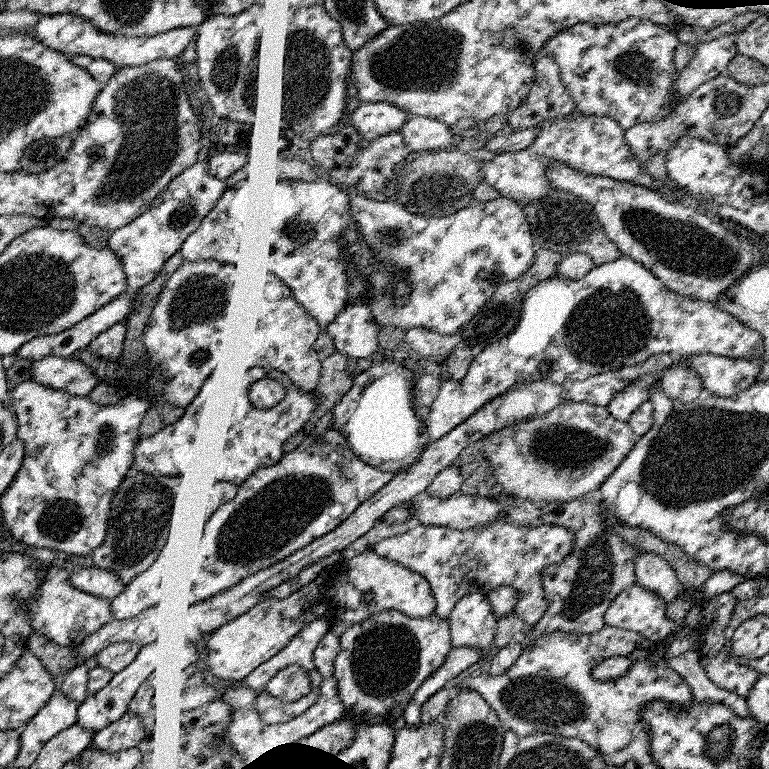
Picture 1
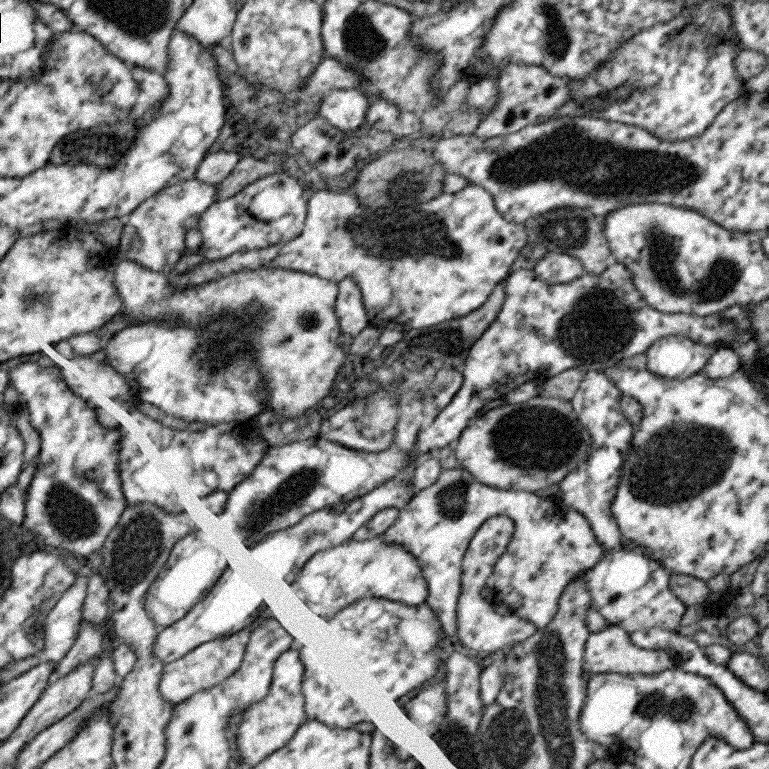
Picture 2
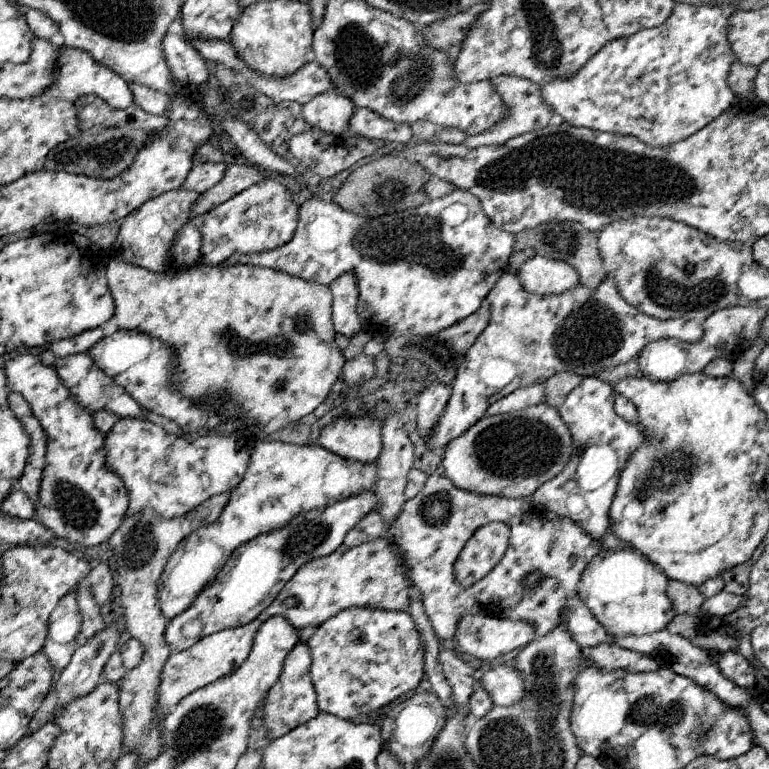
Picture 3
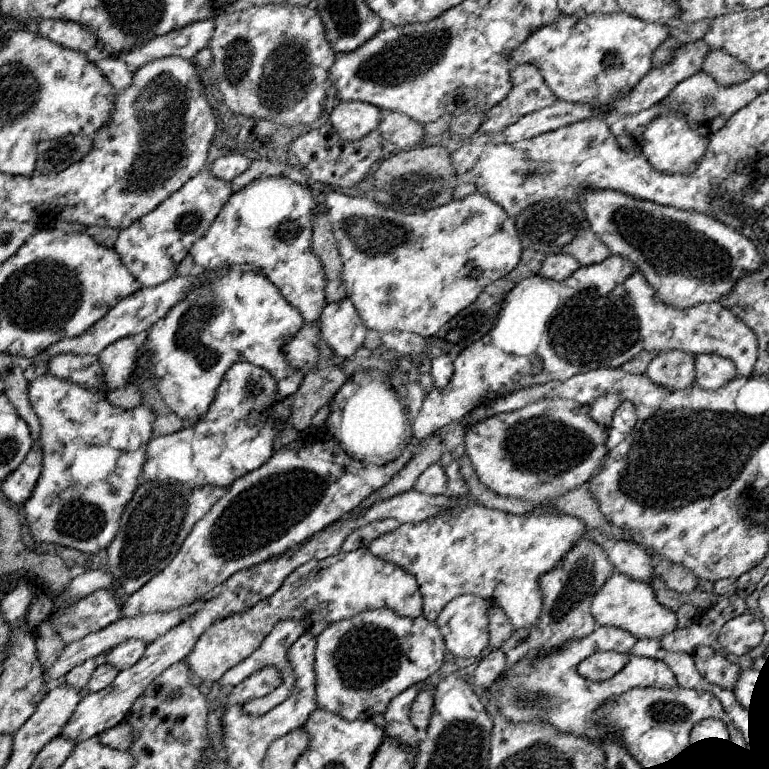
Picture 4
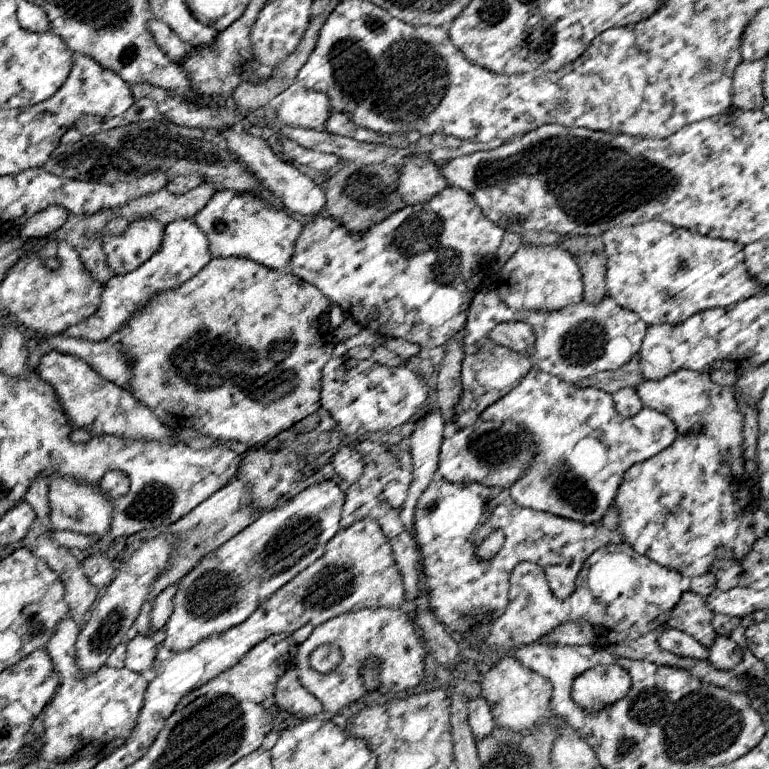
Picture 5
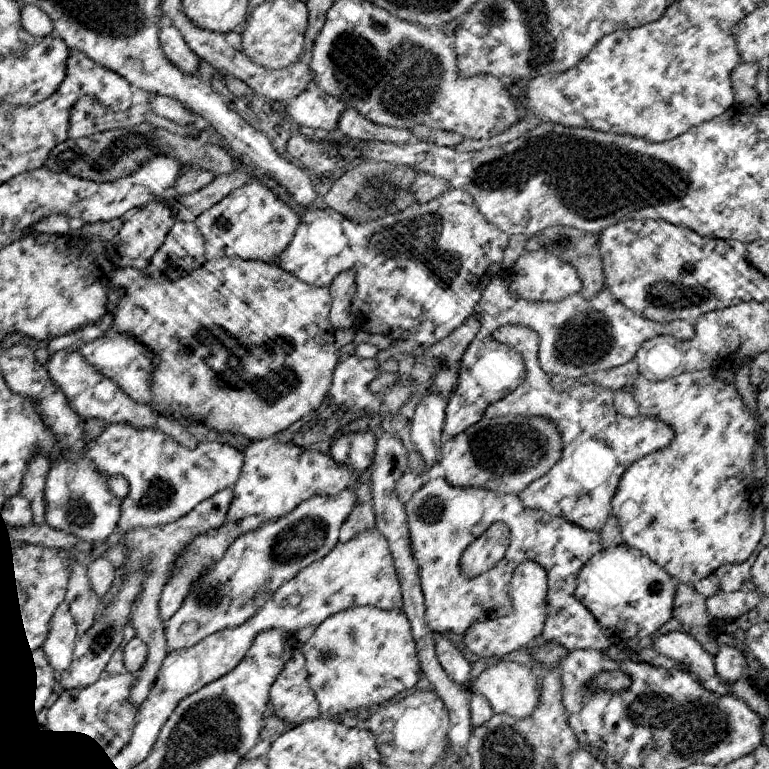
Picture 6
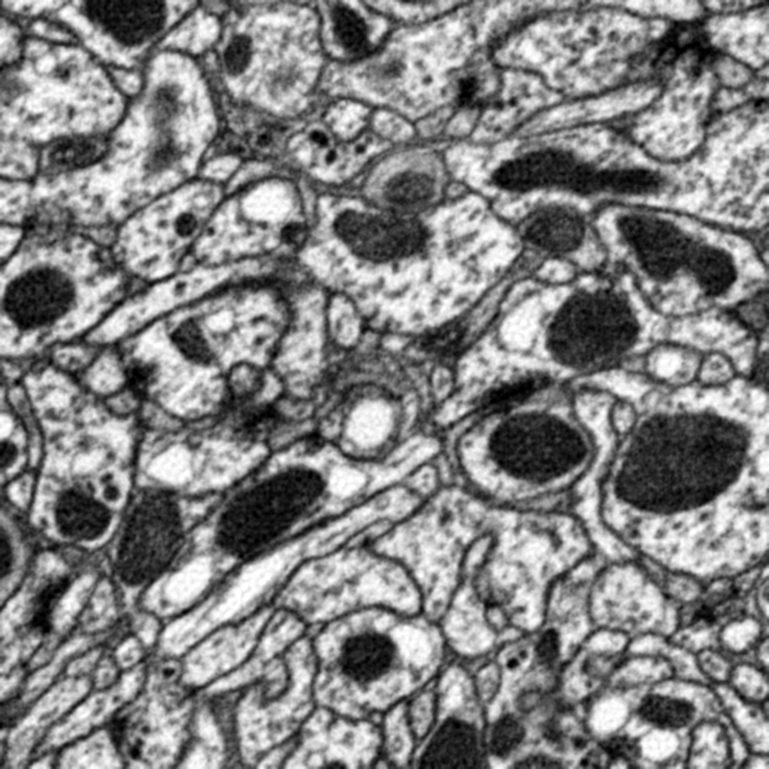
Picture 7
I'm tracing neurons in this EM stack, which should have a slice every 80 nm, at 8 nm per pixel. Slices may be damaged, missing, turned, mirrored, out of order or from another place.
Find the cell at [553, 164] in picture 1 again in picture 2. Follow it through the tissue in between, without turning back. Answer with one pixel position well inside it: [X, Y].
[681, 263]

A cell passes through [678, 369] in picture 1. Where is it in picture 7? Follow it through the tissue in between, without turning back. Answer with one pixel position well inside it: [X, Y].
[674, 365]

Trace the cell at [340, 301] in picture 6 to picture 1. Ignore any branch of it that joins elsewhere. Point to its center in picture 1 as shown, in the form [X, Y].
[354, 332]

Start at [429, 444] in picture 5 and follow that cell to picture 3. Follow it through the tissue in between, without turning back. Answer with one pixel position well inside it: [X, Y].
[432, 402]

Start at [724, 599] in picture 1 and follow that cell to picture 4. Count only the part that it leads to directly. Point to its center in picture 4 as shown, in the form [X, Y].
[718, 671]

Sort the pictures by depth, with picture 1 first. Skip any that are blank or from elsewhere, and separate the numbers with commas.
1, 4, 7, 2, 3, 6, 5

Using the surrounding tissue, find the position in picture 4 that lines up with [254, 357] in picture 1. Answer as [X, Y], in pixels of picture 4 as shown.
[242, 355]

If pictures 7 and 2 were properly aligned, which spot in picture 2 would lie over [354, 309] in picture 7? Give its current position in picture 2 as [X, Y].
[359, 304]

